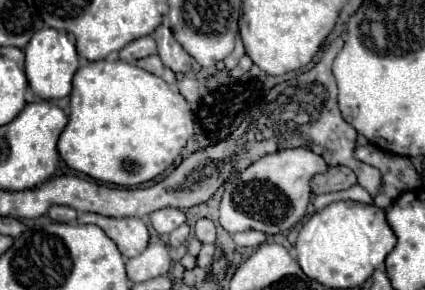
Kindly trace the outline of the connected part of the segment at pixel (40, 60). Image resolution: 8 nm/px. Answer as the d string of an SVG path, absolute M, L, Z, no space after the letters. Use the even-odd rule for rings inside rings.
M42 28L38 30L28 46L24 48L26 54L26 78L28 86L34 90L36 96L44 100L58 100L70 94L72 90L72 76L78 70L78 54L74 46L74 38L66 32L58 32L54 28Z

